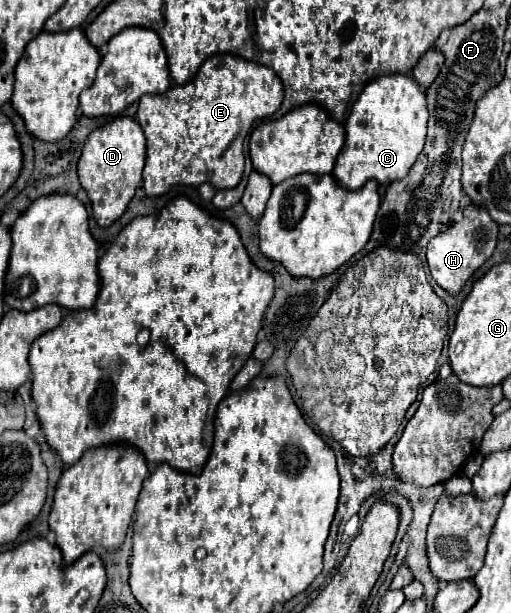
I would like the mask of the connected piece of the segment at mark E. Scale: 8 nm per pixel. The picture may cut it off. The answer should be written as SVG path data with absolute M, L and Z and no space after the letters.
M215 54L203 62L193 80L169 88L165 94L147 94L139 100L137 122L147 138L147 162L143 170L143 188L147 196L165 194L171 186L199 186L211 182L215 188L235 188L243 176L243 142L259 118L271 116L283 102L283 82L267 66L245 60L235 54Z

